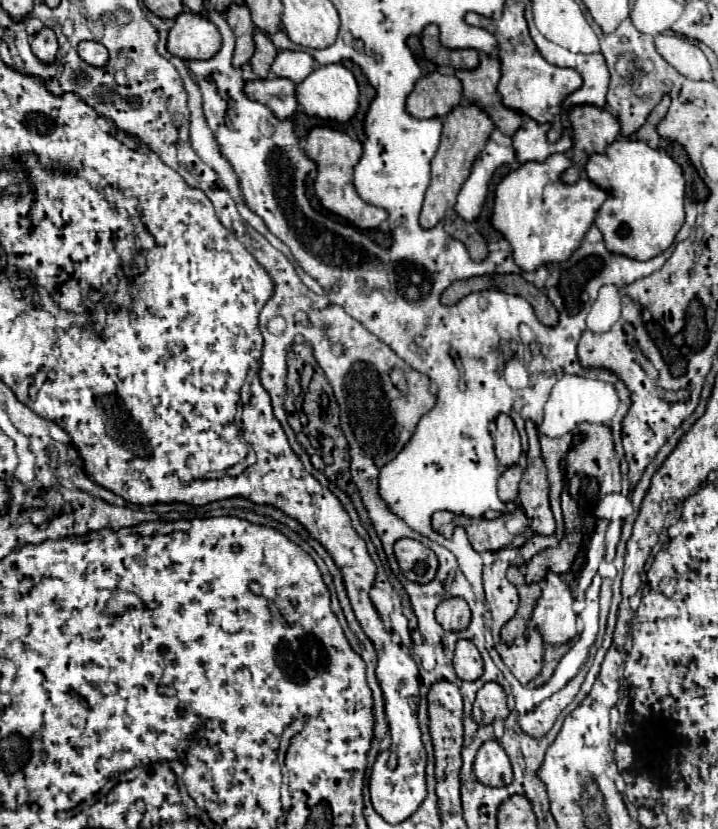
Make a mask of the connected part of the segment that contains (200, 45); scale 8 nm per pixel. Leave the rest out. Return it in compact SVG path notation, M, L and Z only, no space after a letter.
M183 12L169 30L167 50L181 60L209 60L221 48L221 34L207 18Z

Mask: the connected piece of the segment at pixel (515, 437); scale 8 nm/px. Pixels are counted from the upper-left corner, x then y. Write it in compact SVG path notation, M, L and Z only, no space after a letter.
M499 414L495 420L495 454L501 466L511 468L513 464L517 464L519 456L521 456L521 442L519 442L519 432L513 424L513 420L507 414Z

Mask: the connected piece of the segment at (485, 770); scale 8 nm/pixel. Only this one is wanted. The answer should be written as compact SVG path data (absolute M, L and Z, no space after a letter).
M485 742L475 756L473 770L479 782L487 786L507 786L513 780L511 762L499 742Z

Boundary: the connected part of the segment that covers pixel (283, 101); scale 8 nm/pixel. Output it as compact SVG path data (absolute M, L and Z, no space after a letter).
M271 76L265 80L251 80L245 84L243 94L249 100L267 104L267 108L271 108L279 120L287 120L297 110L295 84L287 78Z

